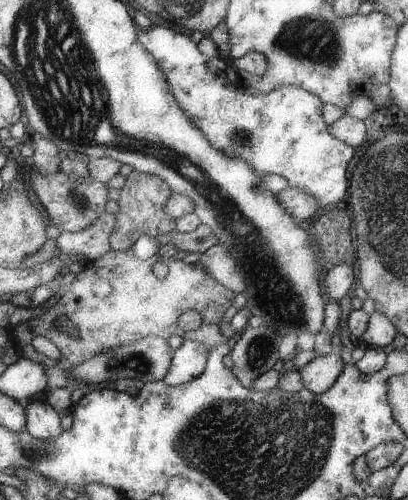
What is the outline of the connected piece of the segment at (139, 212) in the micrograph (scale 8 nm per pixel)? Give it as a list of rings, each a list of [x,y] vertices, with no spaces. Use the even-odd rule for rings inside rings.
[[[132,171],[126,179],[125,185],[120,190],[118,199],[119,211],[116,213],[116,230],[112,236],[113,250],[126,250],[136,244],[136,240],[144,234],[159,239],[175,229],[170,216],[166,214],[166,202],[174,196],[174,190],[160,178],[152,174]]]

